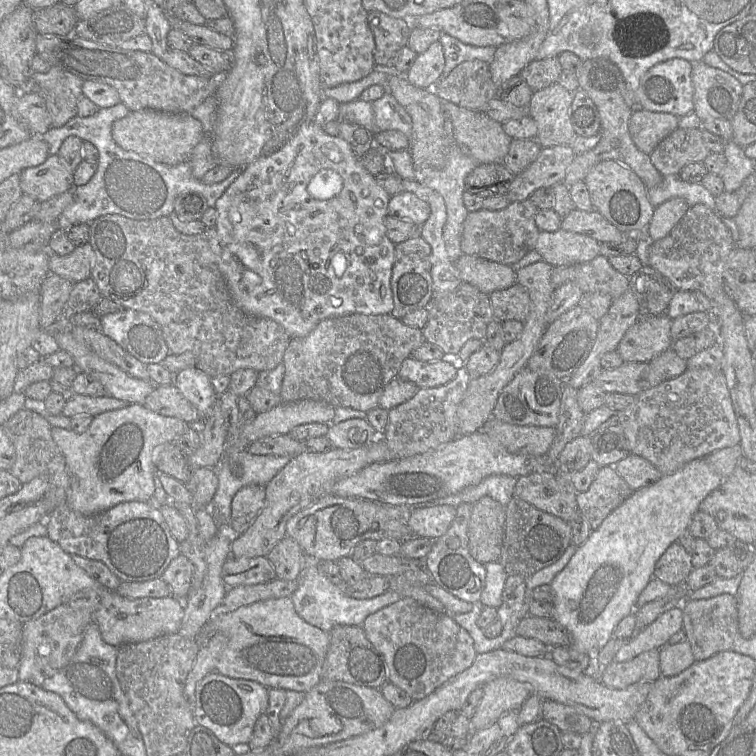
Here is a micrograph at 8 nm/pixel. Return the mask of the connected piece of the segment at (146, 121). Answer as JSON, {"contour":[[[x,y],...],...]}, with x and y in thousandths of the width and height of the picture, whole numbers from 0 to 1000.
{"contour":[[[189,144],[172,148],[148,165],[148,183],[159,196],[194,205],[220,218],[247,213],[255,196],[271,180],[266,161],[250,149],[221,149]]]}

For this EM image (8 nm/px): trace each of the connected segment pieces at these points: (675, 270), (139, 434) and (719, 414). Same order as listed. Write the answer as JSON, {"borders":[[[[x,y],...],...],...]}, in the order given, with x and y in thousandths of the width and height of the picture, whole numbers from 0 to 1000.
{"borders":[[[[921,270],[910,275],[907,283],[884,311],[860,320],[858,352],[881,366],[898,385],[926,385],[940,398],[958,384],[956,361],[964,336],[972,327],[967,307],[958,296],[947,278],[931,270]]],[[[179,533],[161,541],[124,550],[120,562],[110,573],[69,565],[69,579],[82,597],[91,624],[89,667],[108,681],[122,683],[163,664],[200,664],[205,649],[206,626],[210,632],[210,626],[204,614],[209,593],[218,586],[231,586],[231,582],[251,562],[263,563],[263,561],[249,561],[235,553],[212,549],[197,542],[189,534]]],[[[915,487],[877,507],[852,516],[840,524],[839,532],[819,546],[835,601],[861,611],[876,628],[885,628],[913,610],[933,606],[944,597],[979,587],[980,578],[960,501],[955,489]]]]}

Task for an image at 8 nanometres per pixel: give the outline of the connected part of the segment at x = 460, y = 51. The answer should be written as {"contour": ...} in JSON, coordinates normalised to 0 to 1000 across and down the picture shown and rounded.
{"contour":[[[585,44],[581,54],[586,61],[589,87],[583,101],[570,116],[573,120],[578,111],[591,102],[591,99],[611,82],[622,79],[638,79],[648,83],[653,77],[657,63],[653,61],[627,61],[615,58],[590,44]]]}

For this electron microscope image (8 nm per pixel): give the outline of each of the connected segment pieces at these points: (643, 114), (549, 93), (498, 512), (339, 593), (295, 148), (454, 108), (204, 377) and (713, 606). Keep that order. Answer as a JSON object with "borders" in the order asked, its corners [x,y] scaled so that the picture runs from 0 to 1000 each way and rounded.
{"borders":[[[[839,144],[832,176],[843,196],[860,205],[885,177],[897,169],[898,155],[889,149]]],[[[738,108],[705,122],[697,151],[710,164],[709,185],[717,196],[751,192],[761,181],[754,159],[758,124]]],[[[647,656],[624,667],[619,712],[622,733],[630,742],[643,746],[660,741],[668,680],[668,671]]],[[[402,734],[402,745],[394,765],[394,776],[385,792],[394,813],[409,825],[435,836],[447,827],[479,828],[484,816],[497,808],[522,798],[530,787],[522,780],[487,792],[471,792],[459,788],[447,775],[425,761],[419,742]]],[[[415,159],[402,163],[390,179],[368,200],[344,208],[323,221],[312,238],[286,266],[286,304],[294,327],[290,356],[296,365],[311,402],[323,413],[351,419],[370,429],[386,447],[406,444],[426,423],[468,414],[484,417],[516,415],[521,406],[517,381],[522,324],[511,310],[508,291],[513,284],[516,258],[476,216],[463,190],[448,180],[438,180]]],[[[586,134],[586,138],[587,148],[598,160],[602,188],[614,204],[631,210],[636,217],[667,217],[677,183],[668,176],[663,163],[640,148],[612,143],[593,134]]],[[[261,485],[242,488],[230,496],[229,508],[261,541],[266,556],[272,553],[290,524],[283,517],[279,499]]],[[[959,784],[937,792],[907,794],[901,806],[903,835],[921,874],[930,874],[951,862],[968,860],[971,844],[978,837],[976,799],[972,788]]]]}

